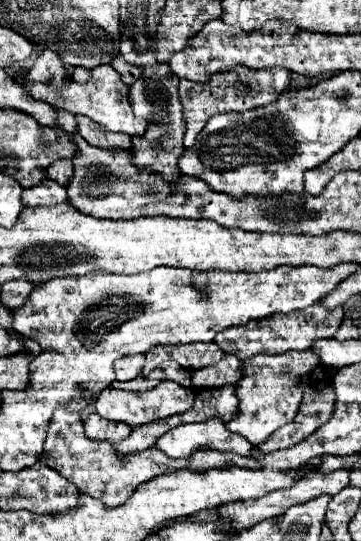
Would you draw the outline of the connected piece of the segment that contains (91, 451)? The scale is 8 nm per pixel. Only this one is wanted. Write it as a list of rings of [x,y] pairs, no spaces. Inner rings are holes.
[[[59,406],[53,414],[53,420],[49,424],[49,432],[47,432],[47,440],[45,440],[45,454],[43,460],[49,468],[57,470],[61,476],[65,476],[69,482],[73,482],[81,494],[99,498],[103,502],[103,506],[107,508],[115,508],[121,506],[139,484],[149,482],[151,478],[171,472],[171,470],[211,470],[211,468],[223,468],[223,466],[239,466],[239,468],[255,468],[259,466],[255,462],[255,458],[251,456],[239,456],[239,454],[219,454],[217,450],[197,450],[195,454],[191,454],[191,458],[167,458],[167,454],[163,454],[157,446],[143,450],[143,452],[135,452],[127,458],[119,458],[113,444],[109,442],[91,442],[85,438],[83,434],[83,422],[81,416],[75,412],[69,412],[67,408]]]

